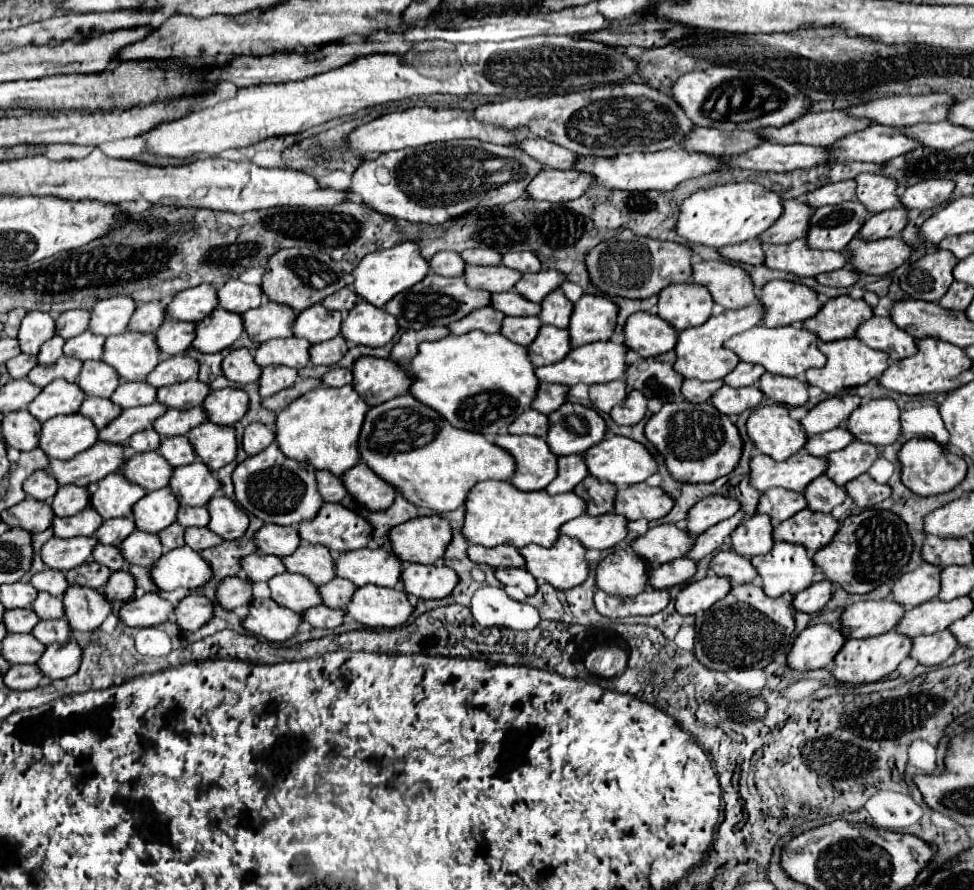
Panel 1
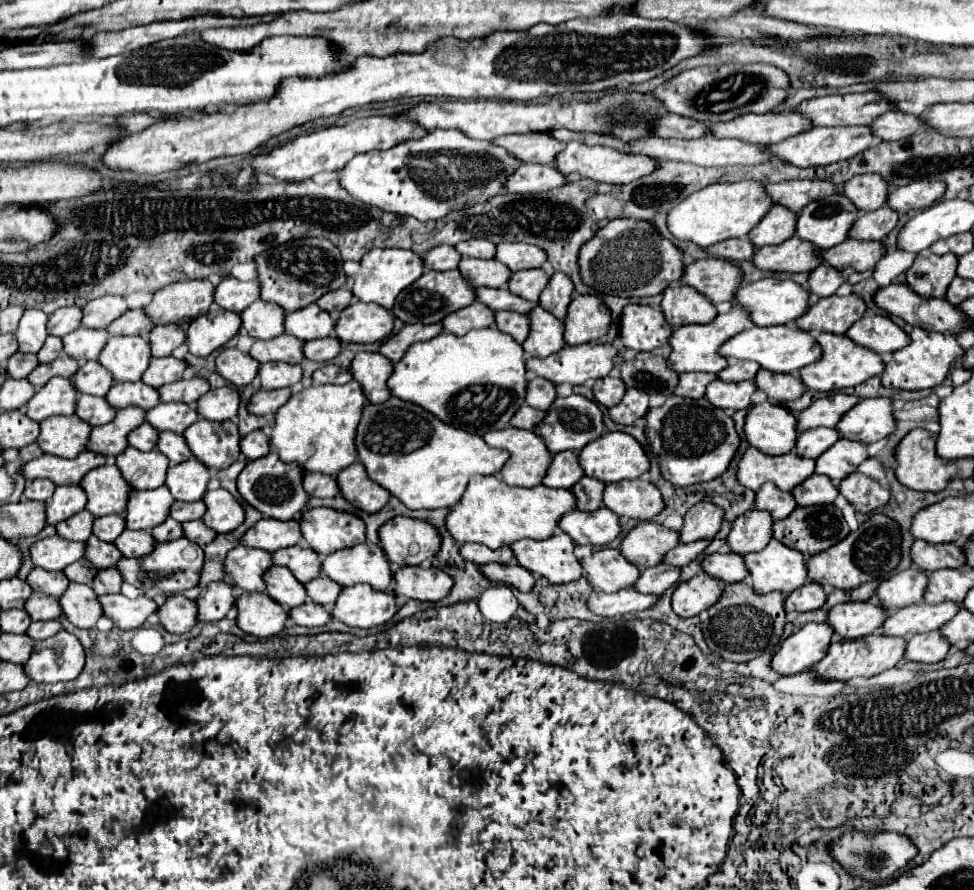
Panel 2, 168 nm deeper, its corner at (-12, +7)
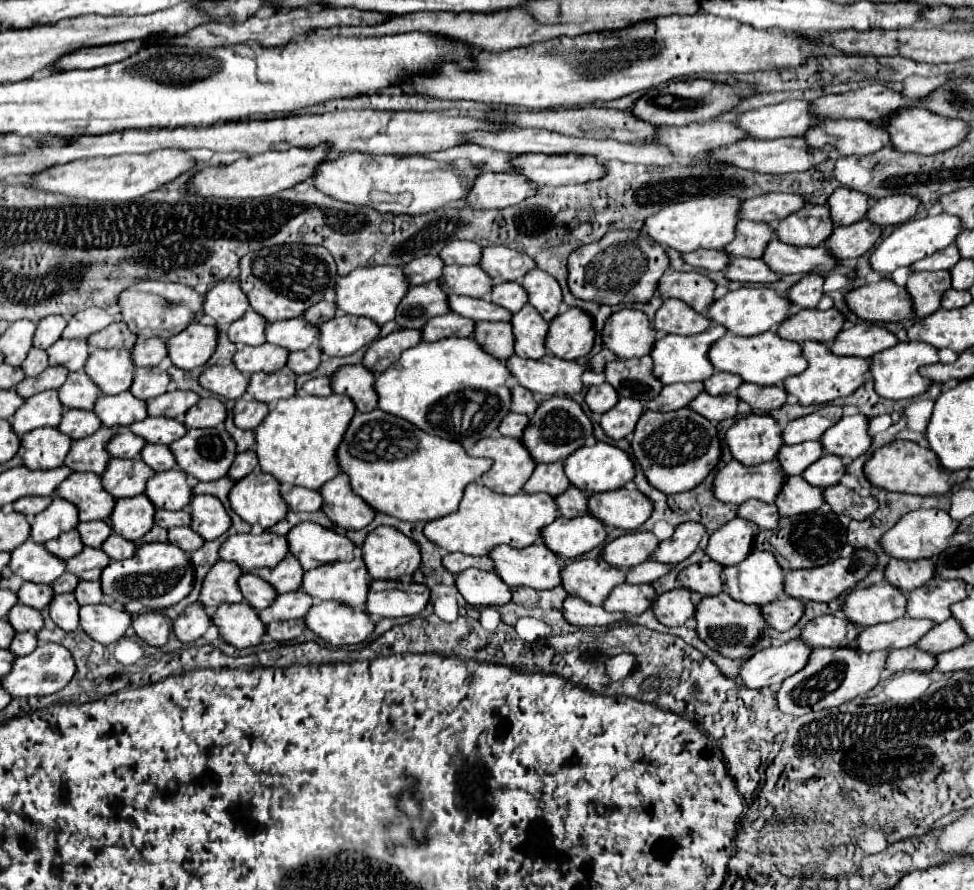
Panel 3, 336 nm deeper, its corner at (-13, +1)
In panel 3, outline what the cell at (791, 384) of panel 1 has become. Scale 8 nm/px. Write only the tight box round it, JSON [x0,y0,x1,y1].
[738,385,786,411]

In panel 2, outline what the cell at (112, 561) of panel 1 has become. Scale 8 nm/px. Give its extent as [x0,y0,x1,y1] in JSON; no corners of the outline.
[85,535,123,569]

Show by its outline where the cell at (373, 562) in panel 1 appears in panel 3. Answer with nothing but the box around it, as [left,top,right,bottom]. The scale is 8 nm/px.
[300,555,366,607]

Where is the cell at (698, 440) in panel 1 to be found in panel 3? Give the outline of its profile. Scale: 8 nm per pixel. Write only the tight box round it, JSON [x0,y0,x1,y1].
[630,407,720,493]

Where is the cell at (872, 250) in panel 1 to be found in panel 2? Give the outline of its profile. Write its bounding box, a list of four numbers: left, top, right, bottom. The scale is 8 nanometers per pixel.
[823,239,887,271]

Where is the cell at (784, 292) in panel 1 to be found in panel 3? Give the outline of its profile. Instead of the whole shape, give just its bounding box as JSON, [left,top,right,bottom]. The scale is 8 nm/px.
[708,287,790,337]

